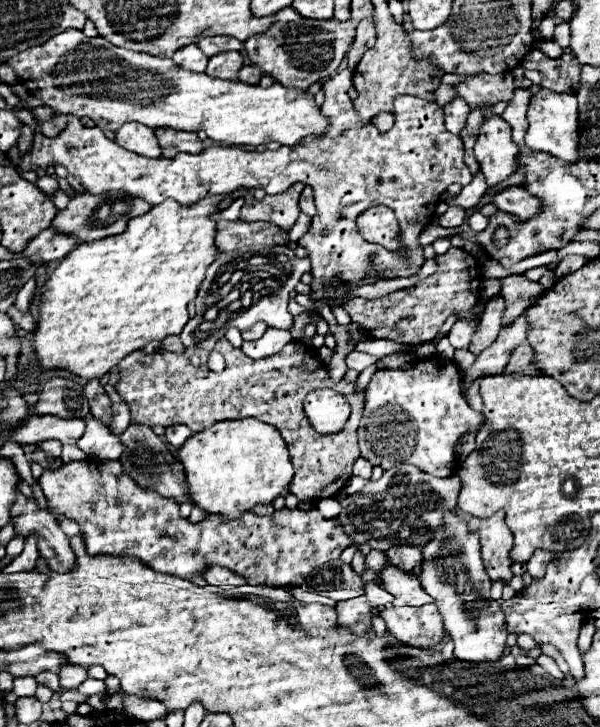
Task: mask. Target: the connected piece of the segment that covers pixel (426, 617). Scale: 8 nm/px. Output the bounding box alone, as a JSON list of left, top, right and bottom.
[379,602,447,648]

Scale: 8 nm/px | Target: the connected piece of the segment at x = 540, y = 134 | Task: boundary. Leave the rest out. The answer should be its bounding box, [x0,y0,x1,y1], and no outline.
[525,90,579,162]

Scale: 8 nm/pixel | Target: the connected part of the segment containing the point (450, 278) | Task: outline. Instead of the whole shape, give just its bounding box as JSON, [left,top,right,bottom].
[343,248,481,344]

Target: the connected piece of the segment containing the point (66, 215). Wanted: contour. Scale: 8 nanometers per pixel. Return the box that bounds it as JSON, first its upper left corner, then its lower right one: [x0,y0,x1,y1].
[53,192,153,242]

